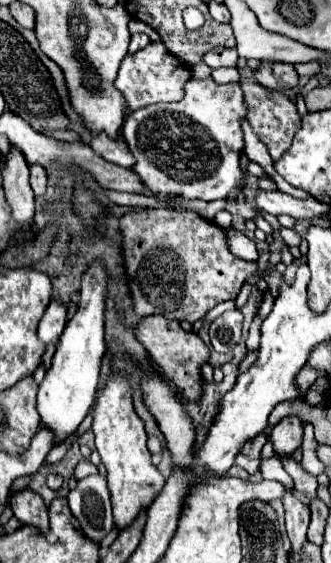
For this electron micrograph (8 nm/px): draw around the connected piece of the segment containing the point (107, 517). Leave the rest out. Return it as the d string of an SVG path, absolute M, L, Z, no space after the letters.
M95 474L79 480L77 488L69 492L69 508L73 516L79 520L83 534L97 544L115 526L111 496L103 474Z

